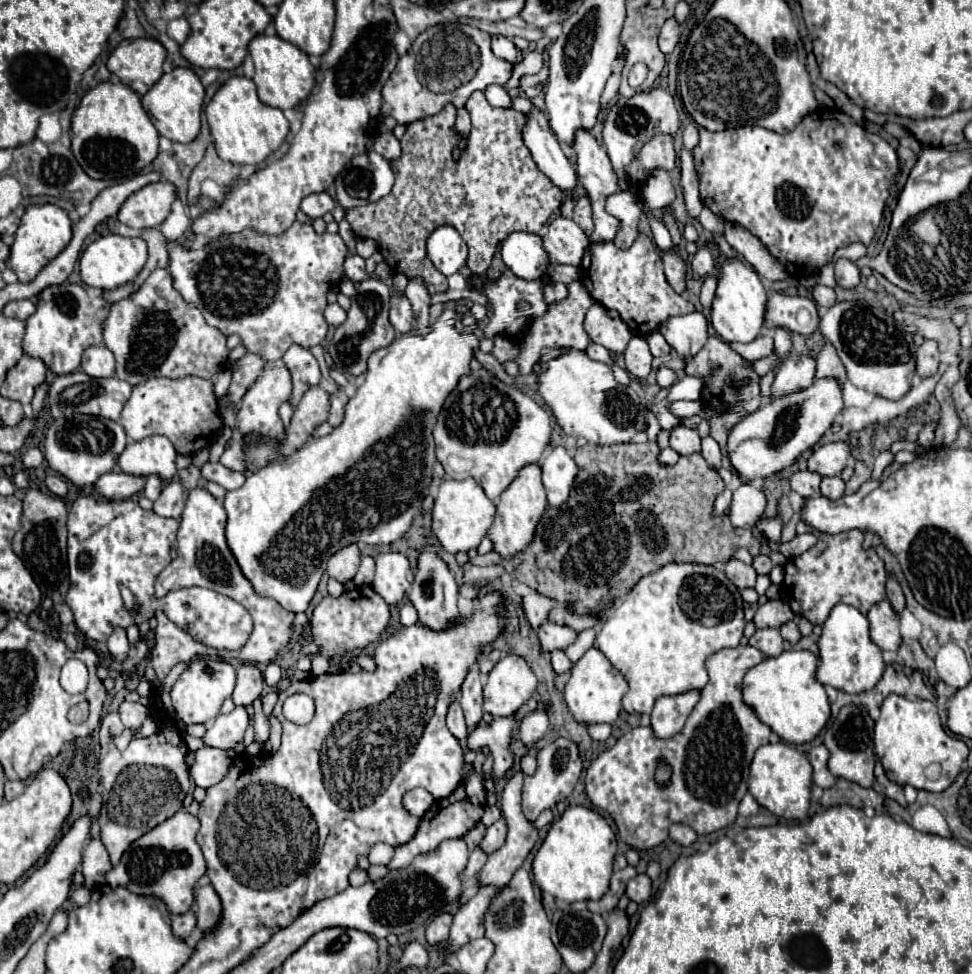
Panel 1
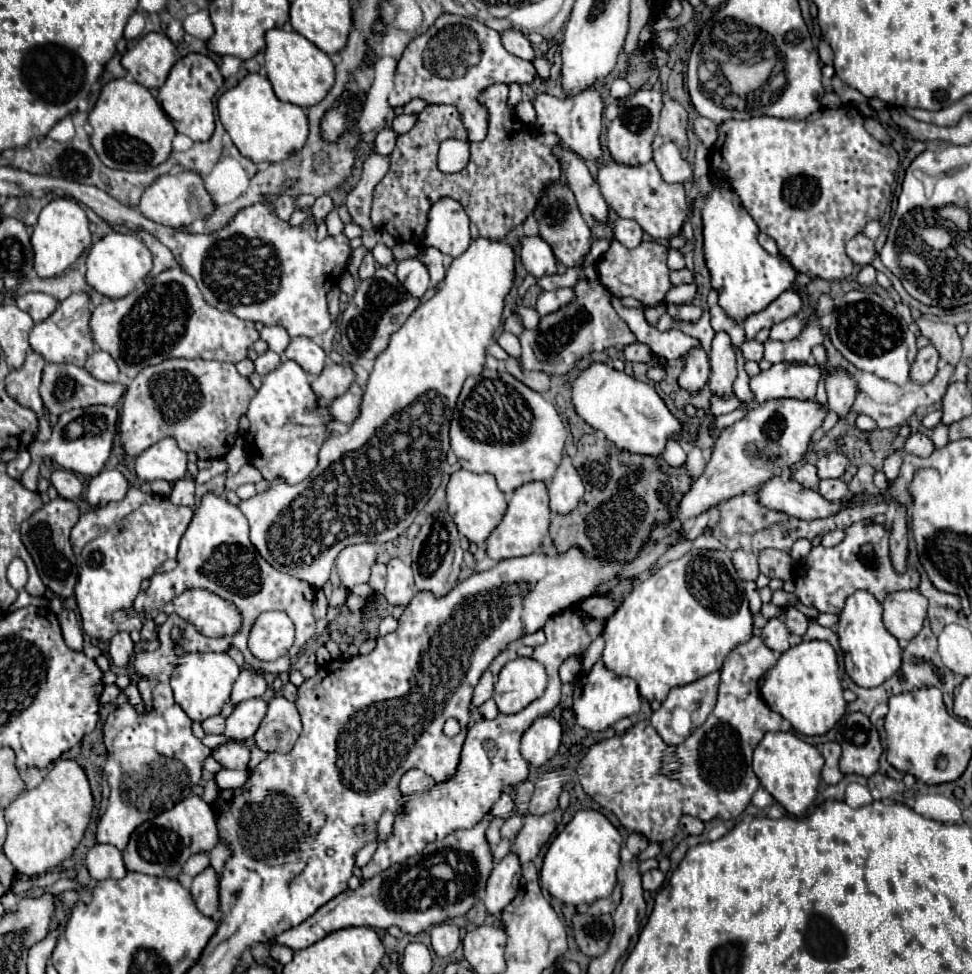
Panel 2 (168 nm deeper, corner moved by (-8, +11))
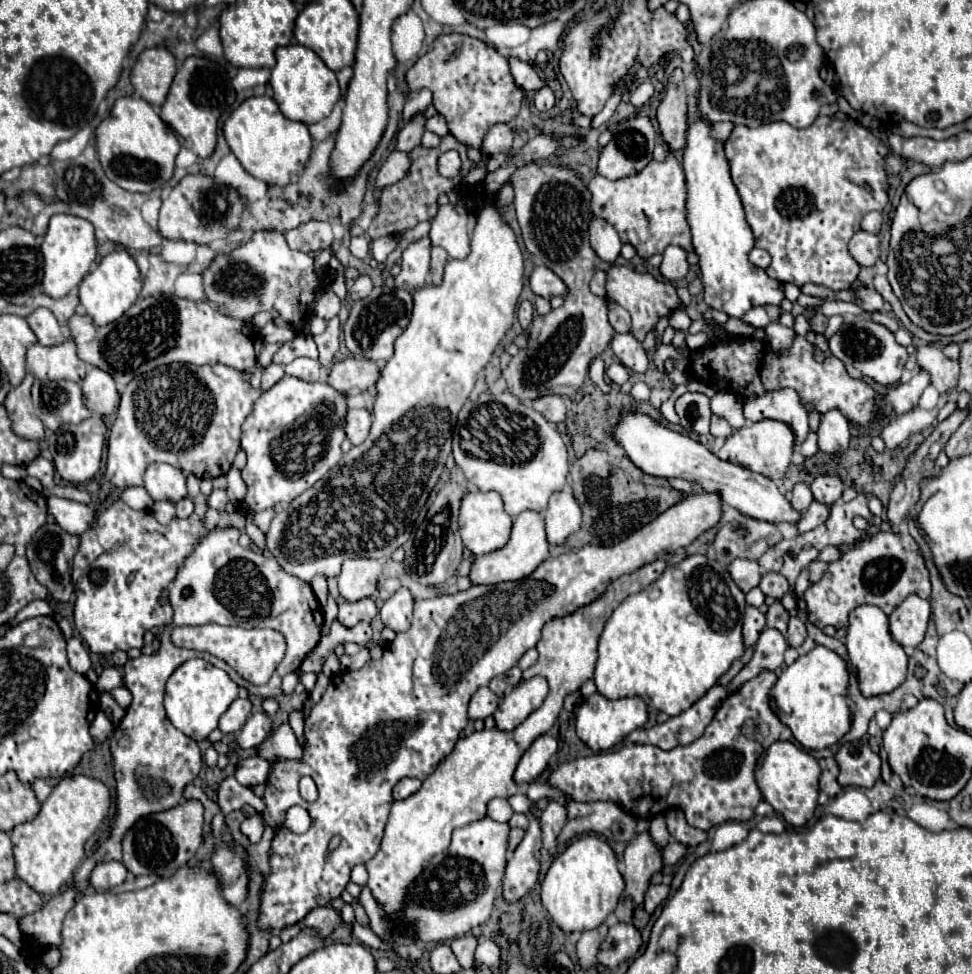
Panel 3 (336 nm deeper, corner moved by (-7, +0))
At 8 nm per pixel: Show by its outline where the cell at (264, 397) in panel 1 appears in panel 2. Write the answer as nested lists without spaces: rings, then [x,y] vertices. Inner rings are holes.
[[[283,361],[283,365],[269,375],[263,377],[263,385],[257,391],[257,395],[249,403],[247,419],[251,423],[247,435],[245,435],[245,449],[249,455],[249,463],[261,471],[265,481],[273,479],[285,479],[289,485],[297,485],[303,479],[309,477],[309,473],[317,467],[317,455],[321,449],[321,443],[331,435],[329,423],[333,421],[333,415],[329,415],[327,407],[319,405],[319,397],[311,389],[307,381],[307,373],[295,363],[295,361]]]

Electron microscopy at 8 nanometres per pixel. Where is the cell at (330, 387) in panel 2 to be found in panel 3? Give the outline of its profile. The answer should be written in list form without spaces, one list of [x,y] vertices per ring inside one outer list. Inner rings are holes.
[[[346,358],[342,362],[336,362],[326,378],[326,382],[336,388],[346,398],[362,394],[366,388],[370,388],[380,374],[380,368],[376,362],[368,362],[364,358]]]

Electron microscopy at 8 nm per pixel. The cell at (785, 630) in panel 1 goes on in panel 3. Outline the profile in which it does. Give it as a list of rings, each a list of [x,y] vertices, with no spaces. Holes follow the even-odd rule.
[[[790,618],[788,632],[786,632],[786,640],[794,648],[798,648],[806,640],[806,626],[804,626],[804,622],[800,618]]]

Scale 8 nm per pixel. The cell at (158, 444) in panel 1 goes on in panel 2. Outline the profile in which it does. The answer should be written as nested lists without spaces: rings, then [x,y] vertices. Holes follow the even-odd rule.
[[[161,439],[135,459],[135,471],[141,481],[165,479],[175,483],[187,475],[187,453],[173,439]]]

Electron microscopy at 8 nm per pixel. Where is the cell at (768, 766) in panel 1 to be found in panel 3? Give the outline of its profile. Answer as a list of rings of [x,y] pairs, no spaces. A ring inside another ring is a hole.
[[[778,740],[766,750],[762,760],[758,762],[754,774],[758,788],[764,796],[766,802],[772,804],[772,808],[784,816],[784,820],[792,826],[804,826],[818,804],[819,780],[821,767],[818,762],[806,754],[806,751],[800,750],[796,744],[791,741]]]

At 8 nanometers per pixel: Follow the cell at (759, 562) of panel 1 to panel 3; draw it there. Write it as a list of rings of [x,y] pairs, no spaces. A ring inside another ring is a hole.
[[[766,572],[760,580],[760,590],[766,594],[766,596],[772,596],[772,598],[782,598],[786,592],[790,592],[790,584],[788,580],[782,576],[782,574],[776,574],[776,572]]]

